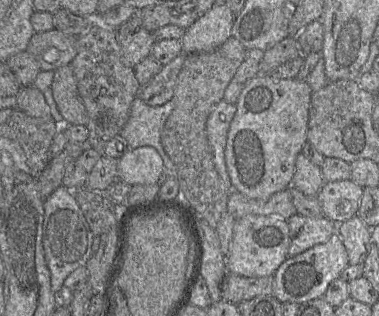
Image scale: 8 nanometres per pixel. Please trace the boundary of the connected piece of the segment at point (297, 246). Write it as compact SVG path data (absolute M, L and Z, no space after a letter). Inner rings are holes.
M293 215L286 220L289 229L288 258L339 234L339 224L326 216Z

